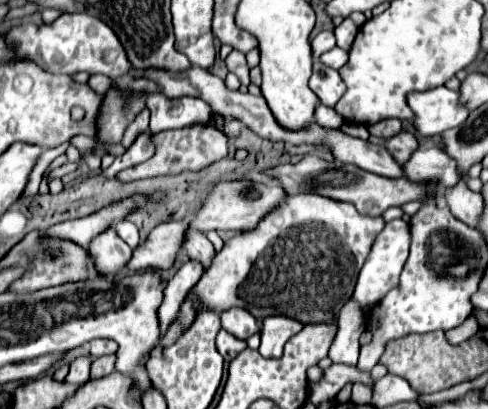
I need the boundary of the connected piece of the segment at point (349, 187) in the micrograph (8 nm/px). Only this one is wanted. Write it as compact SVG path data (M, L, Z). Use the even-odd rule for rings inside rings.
M304 155L298 163L276 165L272 169L266 169L264 173L268 177L276 179L288 195L318 193L318 195L334 199L334 201L352 203L364 215L382 215L388 207L400 207L408 201L422 201L424 191L432 185L432 183L412 183L412 181L402 181L402 179L380 177L380 175L358 169L356 165L344 165L340 161L336 161L336 163L324 161L316 155Z

